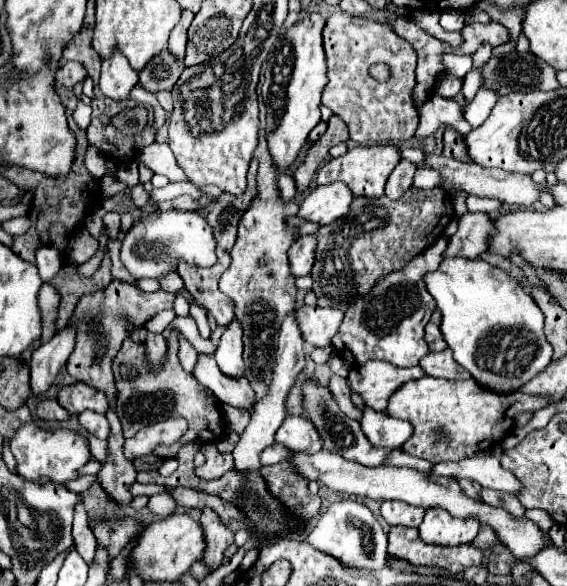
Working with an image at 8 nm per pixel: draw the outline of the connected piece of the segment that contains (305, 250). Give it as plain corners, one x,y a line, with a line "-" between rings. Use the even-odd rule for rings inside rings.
298,236
294,244
288,250
288,262
290,262
290,272
298,276
306,276
312,270
314,264
314,248
316,248
316,236

